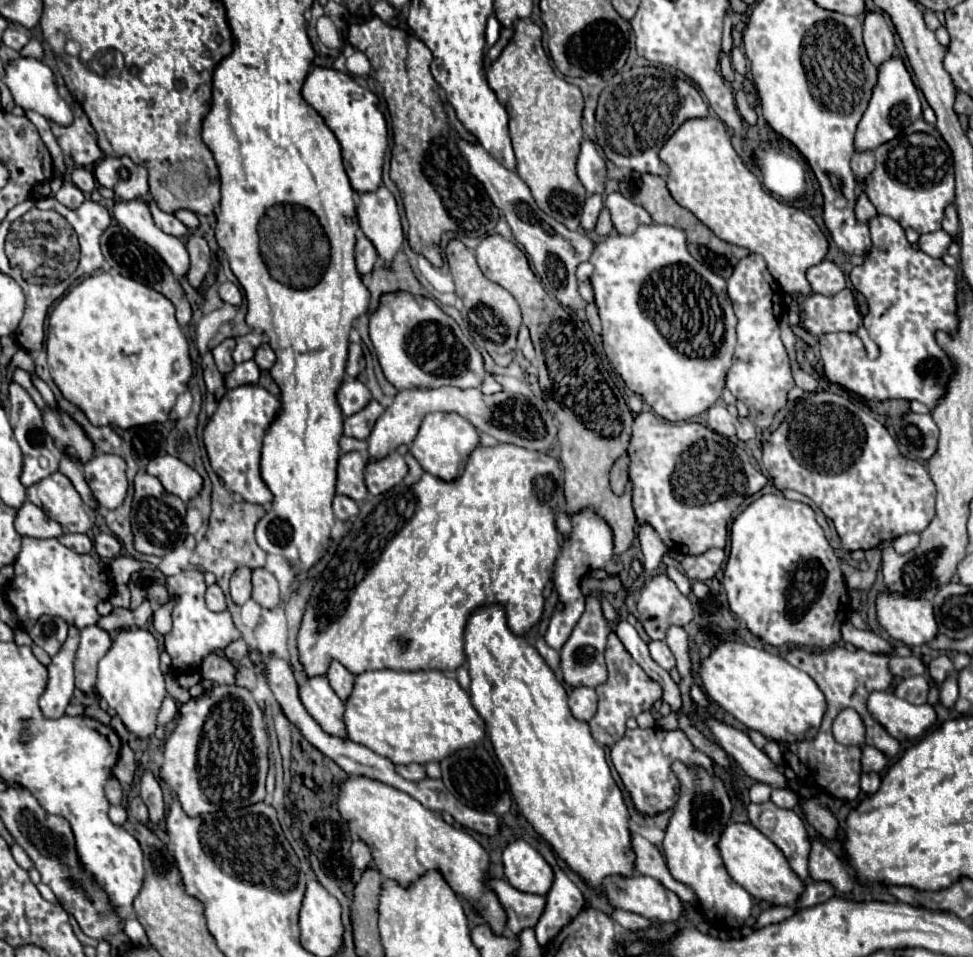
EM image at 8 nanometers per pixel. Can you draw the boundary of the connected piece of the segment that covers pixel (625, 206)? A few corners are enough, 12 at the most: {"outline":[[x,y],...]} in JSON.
{"outline":[[618,191],[604,205],[614,229],[632,235],[640,225],[652,225],[646,209],[630,203]]}

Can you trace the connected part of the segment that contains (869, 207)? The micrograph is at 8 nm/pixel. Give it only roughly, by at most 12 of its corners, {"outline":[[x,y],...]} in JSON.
{"outline":[[862,191],[856,203],[856,219],[868,225],[878,215]]}

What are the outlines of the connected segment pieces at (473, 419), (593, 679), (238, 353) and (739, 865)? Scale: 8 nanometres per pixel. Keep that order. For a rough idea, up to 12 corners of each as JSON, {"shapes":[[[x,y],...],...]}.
{"shapes":[[[404,389],[368,437],[368,461],[408,445],[424,415],[454,411],[500,443],[548,453],[542,399],[480,389]],[[598,597],[560,649],[570,687],[606,681],[610,627]],[[248,333],[236,339],[232,353],[236,363],[254,357],[262,343],[260,333]],[[754,825],[718,841],[728,875],[756,899],[794,907],[804,881]]]}

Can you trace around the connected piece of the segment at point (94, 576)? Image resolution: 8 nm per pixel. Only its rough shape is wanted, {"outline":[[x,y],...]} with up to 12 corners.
{"outline":[[22,539],[8,601],[22,629],[42,615],[100,619],[106,569],[58,539]]}

